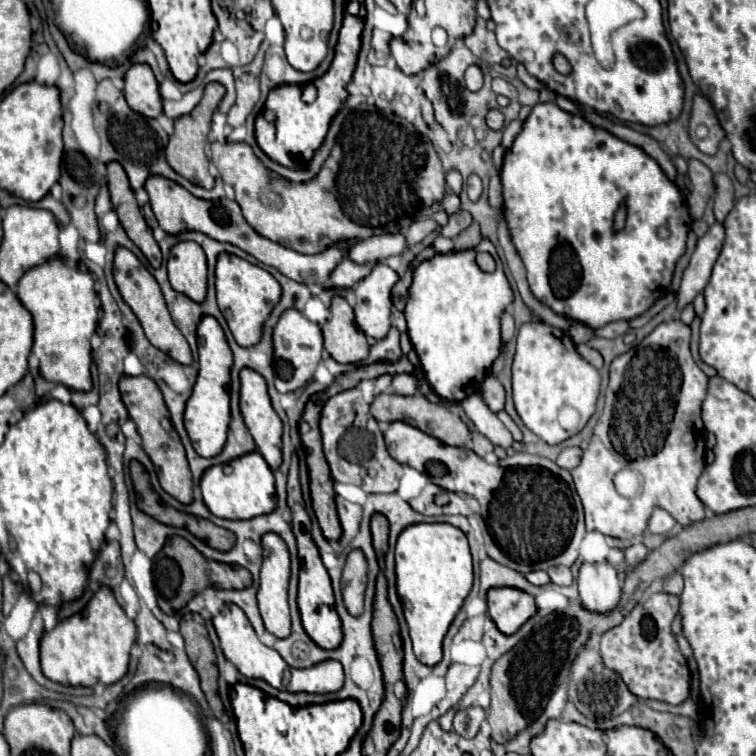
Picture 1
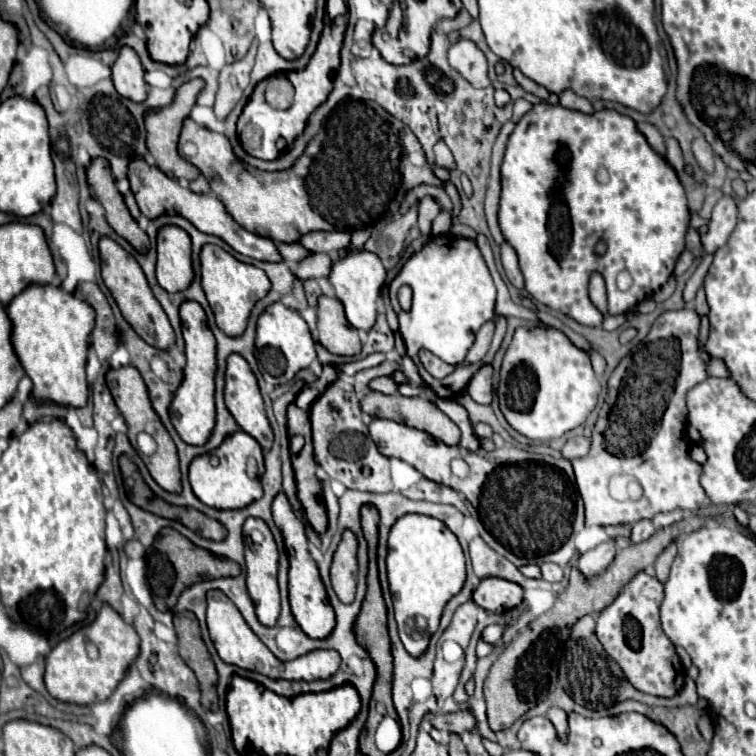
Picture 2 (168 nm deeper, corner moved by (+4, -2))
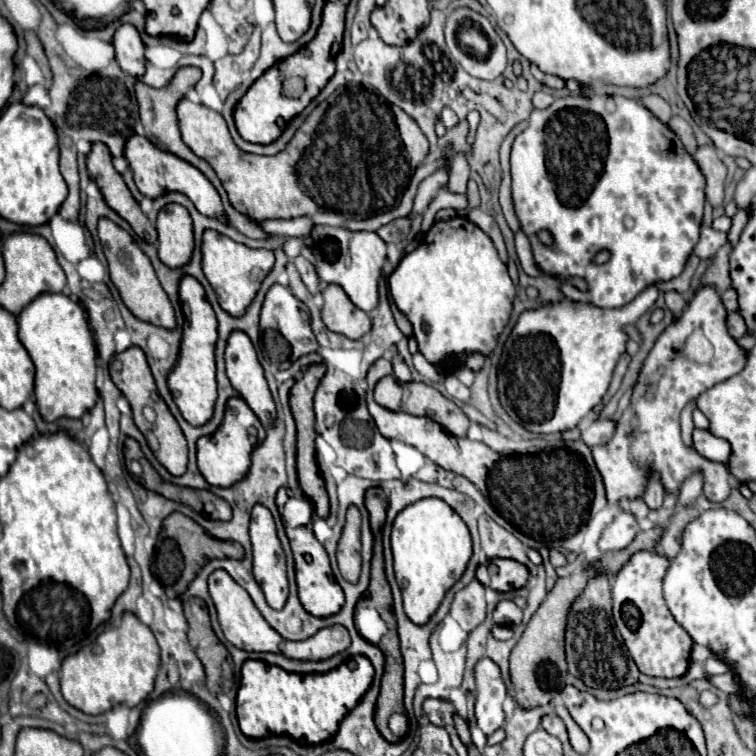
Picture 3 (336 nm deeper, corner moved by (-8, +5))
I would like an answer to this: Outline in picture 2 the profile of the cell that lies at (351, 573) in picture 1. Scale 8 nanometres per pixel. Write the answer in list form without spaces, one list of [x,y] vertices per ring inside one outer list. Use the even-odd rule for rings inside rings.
[[[346,529],[342,533],[342,541],[340,541],[338,549],[334,551],[334,559],[332,559],[332,567],[330,567],[332,587],[334,587],[334,591],[342,603],[354,601],[356,573],[358,573],[356,549],[358,549],[356,535]]]

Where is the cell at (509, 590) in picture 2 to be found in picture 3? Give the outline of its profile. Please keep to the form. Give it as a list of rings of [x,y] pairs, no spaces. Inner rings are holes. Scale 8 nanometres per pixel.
[[[490,560],[476,570],[476,578],[482,586],[490,586],[496,592],[520,590],[528,580],[528,568],[514,560]]]

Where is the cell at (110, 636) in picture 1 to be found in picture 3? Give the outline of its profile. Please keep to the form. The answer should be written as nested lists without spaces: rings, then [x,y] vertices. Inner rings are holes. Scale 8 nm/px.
[[[124,612],[120,626],[102,630],[94,644],[64,658],[60,668],[62,696],[70,706],[86,714],[108,712],[116,704],[136,706],[152,692],[158,666],[160,648],[152,630],[132,612]]]

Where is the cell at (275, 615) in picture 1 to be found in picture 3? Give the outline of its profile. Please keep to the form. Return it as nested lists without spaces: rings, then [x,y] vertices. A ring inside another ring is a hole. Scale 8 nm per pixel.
[[[256,504],[252,510],[250,520],[250,538],[252,538],[252,552],[254,552],[254,576],[256,582],[262,586],[266,594],[266,602],[274,610],[282,610],[288,600],[288,580],[286,580],[286,556],[282,544],[276,534],[276,524],[270,510],[262,504]]]

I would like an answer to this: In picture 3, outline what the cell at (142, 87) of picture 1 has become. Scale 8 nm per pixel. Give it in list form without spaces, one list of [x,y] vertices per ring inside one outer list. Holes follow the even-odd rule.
[[[130,24],[120,26],[118,32],[114,34],[112,46],[116,50],[116,62],[126,74],[130,74],[132,78],[142,78],[146,74],[146,58],[144,58],[146,48],[134,26]]]

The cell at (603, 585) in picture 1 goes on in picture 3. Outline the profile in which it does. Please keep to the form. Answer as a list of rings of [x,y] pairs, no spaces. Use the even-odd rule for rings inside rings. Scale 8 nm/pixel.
[[[620,512],[620,516],[604,530],[600,542],[598,542],[598,548],[602,552],[614,552],[614,550],[622,550],[624,546],[628,546],[636,532],[640,530],[636,518],[632,514],[626,514],[626,512]]]

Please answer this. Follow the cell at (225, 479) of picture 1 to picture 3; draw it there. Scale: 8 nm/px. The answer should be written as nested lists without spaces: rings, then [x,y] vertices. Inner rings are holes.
[[[230,398],[226,404],[226,414],[222,426],[212,434],[198,440],[198,468],[204,480],[218,488],[230,488],[240,482],[252,464],[252,452],[266,438],[266,430],[262,428],[258,416],[248,408],[242,398]]]

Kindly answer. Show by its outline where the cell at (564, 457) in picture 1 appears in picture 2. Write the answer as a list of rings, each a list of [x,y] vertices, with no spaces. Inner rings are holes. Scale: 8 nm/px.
[[[578,435],[574,439],[568,439],[566,445],[562,447],[562,455],[566,459],[576,459],[576,457],[584,457],[590,451],[590,439],[586,439],[584,435]]]

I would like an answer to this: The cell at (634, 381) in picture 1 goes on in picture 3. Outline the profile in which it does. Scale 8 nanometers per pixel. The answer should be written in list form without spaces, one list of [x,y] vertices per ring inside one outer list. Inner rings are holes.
[[[702,288],[680,314],[680,318],[664,328],[664,332],[654,342],[632,390],[632,418],[626,420],[628,424],[622,424],[624,430],[616,430],[606,446],[592,448],[592,458],[602,476],[608,504],[642,498],[646,492],[646,474],[652,472],[660,474],[660,482],[666,492],[678,492],[684,480],[700,474],[704,480],[702,494],[708,500],[722,502],[730,496],[728,468],[720,462],[712,462],[700,456],[696,450],[690,450],[680,438],[680,412],[684,406],[692,402],[700,392],[708,390],[712,384],[718,384],[720,380],[740,372],[746,364],[744,352],[728,334],[724,318],[726,308],[722,306],[720,294],[714,288]],[[694,332],[700,332],[712,344],[710,362],[698,364],[684,352],[686,342]]]

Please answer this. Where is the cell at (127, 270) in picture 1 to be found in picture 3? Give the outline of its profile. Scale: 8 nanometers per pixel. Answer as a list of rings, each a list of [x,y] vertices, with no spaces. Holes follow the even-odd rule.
[[[100,218],[100,222],[98,222],[98,236],[100,236],[102,248],[104,248],[106,260],[108,260],[110,278],[112,278],[114,286],[118,288],[124,304],[130,308],[130,312],[136,318],[144,320],[144,322],[150,322],[154,326],[164,326],[168,330],[174,330],[176,328],[174,308],[172,308],[164,288],[160,286],[148,256],[136,246],[132,236],[126,230],[122,230],[120,226],[116,226],[114,222],[110,222],[108,218]]]

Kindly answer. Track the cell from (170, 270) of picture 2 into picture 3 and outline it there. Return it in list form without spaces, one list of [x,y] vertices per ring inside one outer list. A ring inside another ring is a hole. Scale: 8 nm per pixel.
[[[168,204],[158,220],[158,256],[168,268],[182,268],[194,252],[194,228],[188,210],[180,204]]]

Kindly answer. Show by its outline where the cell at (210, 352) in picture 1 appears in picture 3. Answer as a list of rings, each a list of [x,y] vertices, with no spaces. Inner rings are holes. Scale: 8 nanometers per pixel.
[[[184,276],[180,282],[180,302],[184,308],[186,322],[184,322],[180,360],[168,376],[168,388],[184,420],[192,426],[204,426],[214,416],[214,404],[218,398],[216,360],[214,360],[214,350],[216,350],[216,340],[218,340],[218,320],[212,306],[206,300],[202,284],[192,276]]]

